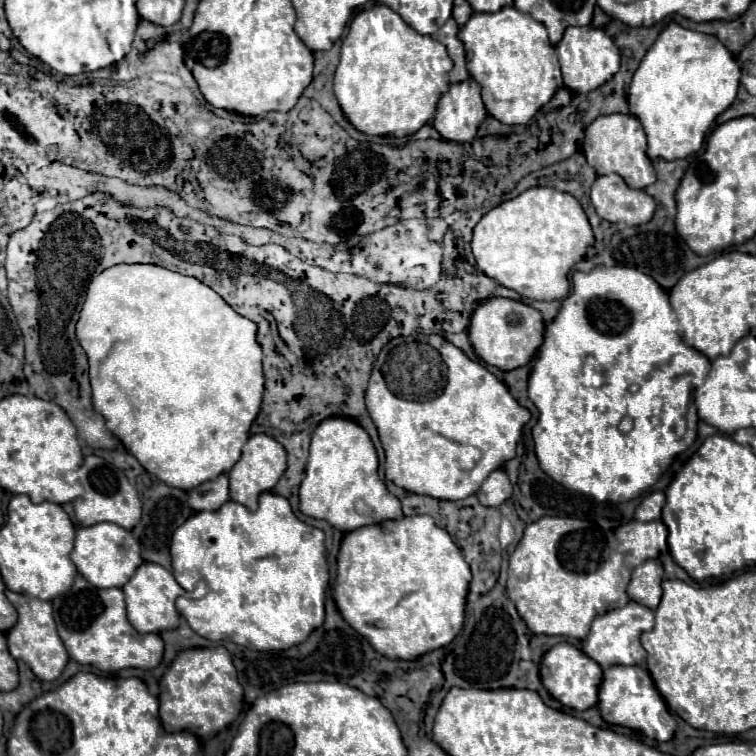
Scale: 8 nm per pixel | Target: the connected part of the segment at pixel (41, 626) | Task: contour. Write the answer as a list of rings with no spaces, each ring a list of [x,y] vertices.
[[[9,589],[5,591],[5,595],[7,595],[7,599],[11,601],[11,605],[19,613],[19,621],[15,623],[15,627],[11,627],[7,631],[7,643],[9,643],[11,655],[15,659],[21,659],[25,665],[29,665],[31,671],[41,681],[53,681],[53,679],[57,679],[63,673],[63,669],[65,669],[65,665],[69,661],[69,655],[65,651],[63,641],[57,635],[51,603],[39,601],[35,597],[27,597],[27,595],[21,595],[21,593],[13,593]]]

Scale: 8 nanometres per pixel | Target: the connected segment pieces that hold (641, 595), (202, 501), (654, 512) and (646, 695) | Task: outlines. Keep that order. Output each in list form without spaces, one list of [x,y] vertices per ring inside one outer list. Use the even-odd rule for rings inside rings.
[[[649,559],[633,569],[631,583],[627,593],[633,601],[655,609],[661,601],[661,581],[663,581],[663,565],[657,559]]]
[[[219,475],[193,491],[189,491],[189,505],[193,511],[215,511],[229,501],[229,481],[227,475]]]
[[[655,491],[655,493],[649,493],[637,507],[635,511],[635,519],[637,521],[655,521],[655,519],[661,519],[661,509],[665,505],[665,493],[661,491]]]
[[[613,665],[603,672],[603,683],[599,687],[599,711],[601,717],[609,725],[623,725],[635,731],[641,731],[643,735],[655,739],[655,741],[669,741],[675,733],[675,719],[671,717],[663,697],[655,689],[651,675],[643,667],[627,667],[627,665]]]

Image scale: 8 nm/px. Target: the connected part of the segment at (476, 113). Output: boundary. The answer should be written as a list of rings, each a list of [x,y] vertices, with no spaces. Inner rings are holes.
[[[475,79],[453,83],[437,103],[433,127],[443,139],[455,143],[473,141],[481,121],[487,117],[481,101],[481,87]]]

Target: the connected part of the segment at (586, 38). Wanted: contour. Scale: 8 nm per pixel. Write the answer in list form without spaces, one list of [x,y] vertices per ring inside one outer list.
[[[591,25],[567,27],[563,41],[557,45],[557,55],[561,71],[563,71],[565,87],[575,93],[589,93],[601,87],[619,71],[619,65],[621,65],[619,47],[603,29],[595,29]]]

